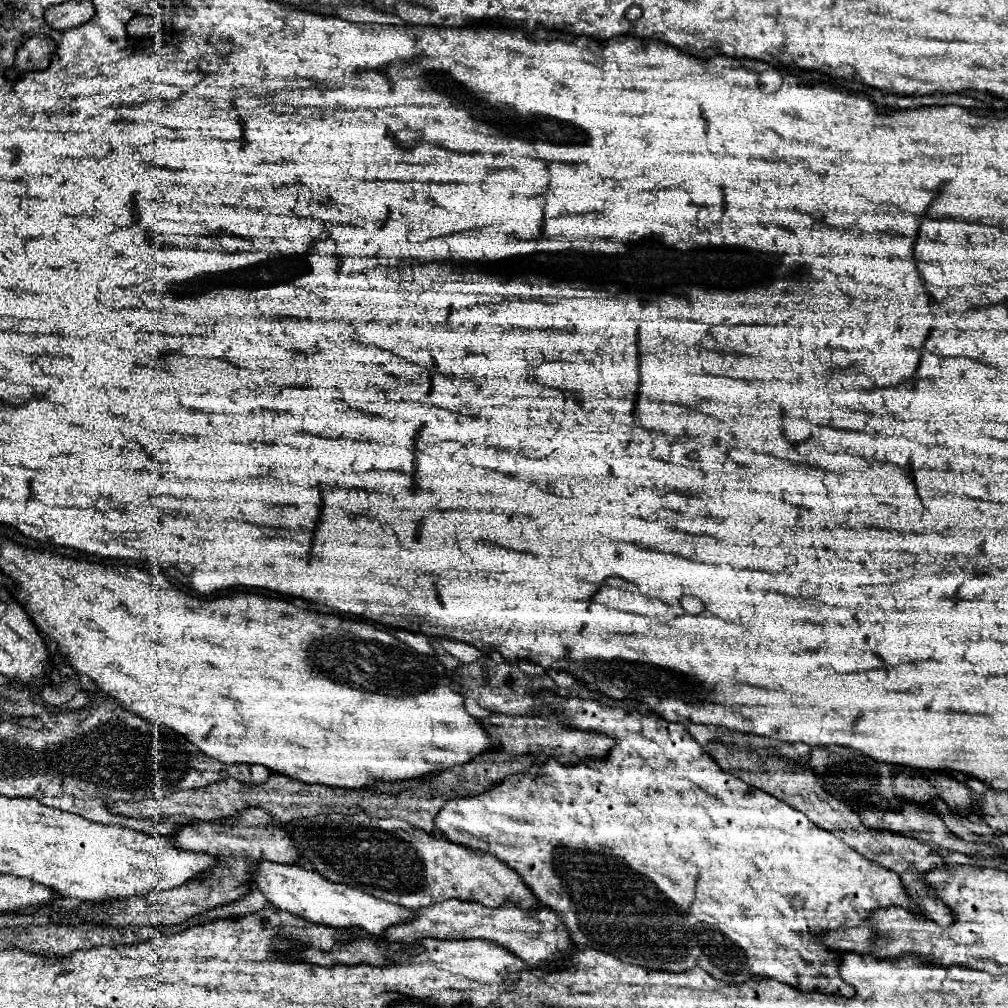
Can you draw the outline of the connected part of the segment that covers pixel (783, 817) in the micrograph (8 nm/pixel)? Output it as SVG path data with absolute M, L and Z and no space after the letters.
M544 694L544 702L552 702L556 706L554 716L560 718L560 722L574 730L586 730L586 732L600 732L608 734L616 740L616 746L610 748L610 752L604 758L588 758L578 764L560 764L558 758L548 758L540 766L532 766L524 774L512 774L504 778L502 782L496 782L494 786L488 786L486 792L466 798L450 798L442 806L442 810L436 814L434 824L436 828L452 842L464 844L474 850L484 850L494 854L498 860L502 860L506 866L516 870L524 884L532 890L532 894L538 898L540 904L550 906L560 914L564 924L570 930L572 940L580 948L596 948L602 952L608 952L622 962L640 964L652 970L670 970L670 972L682 972L694 966L700 966L710 976L726 980L726 982L746 982L754 976L762 978L776 978L778 982L788 982L790 986L804 990L820 990L828 994L840 994L840 996L854 996L854 988L840 980L836 962L838 952L828 950L820 942L820 934L826 930L836 930L844 926L860 926L870 916L874 908L886 908L886 906L902 906L912 912L916 912L916 904L910 902L900 878L892 872L882 868L880 864L866 860L856 850L840 842L830 832L818 828L808 820L808 816L786 802L770 796L764 790L752 788L744 784L740 778L736 778L730 772L724 772L714 758L704 752L704 748L690 736L684 724L674 724L658 714L642 714L642 712L630 712L626 708L610 708L596 700L584 700L584 698L556 698L556 694Z

